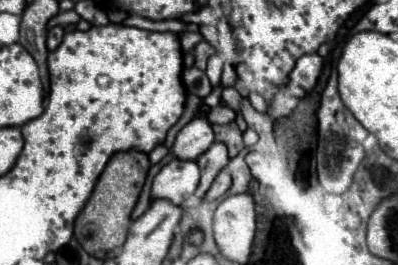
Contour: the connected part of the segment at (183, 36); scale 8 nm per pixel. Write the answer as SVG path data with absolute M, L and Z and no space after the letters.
M181 32L181 34L177 34L177 38L179 38L179 44L181 44L181 50L187 54L187 52L191 52L191 50L195 48L195 44L201 40L201 34Z

